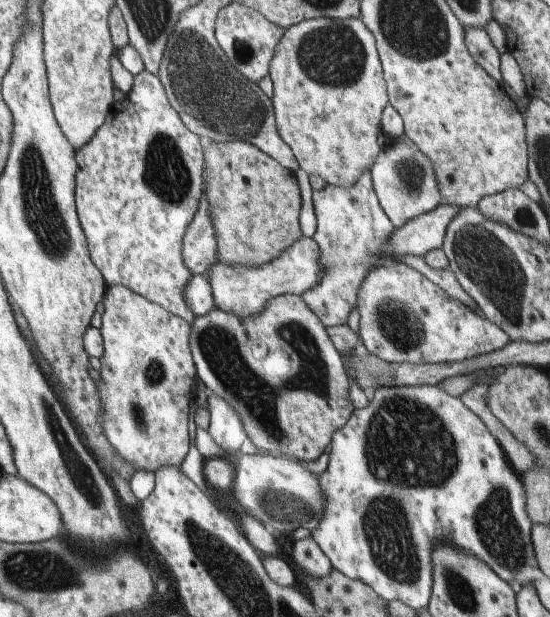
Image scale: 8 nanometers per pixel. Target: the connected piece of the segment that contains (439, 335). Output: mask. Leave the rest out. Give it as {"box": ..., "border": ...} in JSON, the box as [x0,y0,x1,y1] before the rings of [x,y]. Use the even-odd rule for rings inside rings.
{"box":[356,263,509,365],"border":[[[386,263],[371,268],[362,279],[356,295],[358,336],[368,354],[392,364],[438,365],[478,357],[498,351],[509,342],[507,335],[486,318],[478,317],[458,299],[448,297],[444,291],[430,283],[427,277],[406,263]]]}

